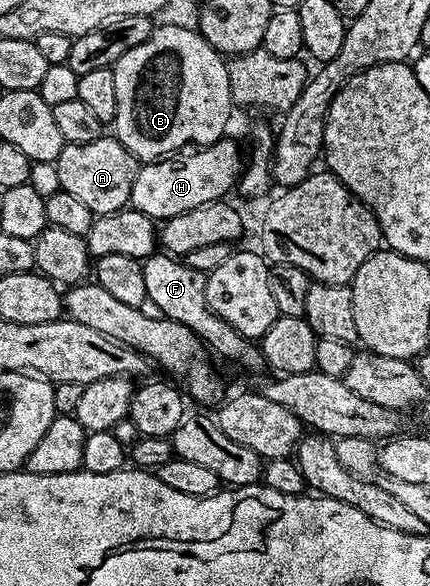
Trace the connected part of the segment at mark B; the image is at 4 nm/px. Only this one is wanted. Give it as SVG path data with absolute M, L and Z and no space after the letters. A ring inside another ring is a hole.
M164 24L161 26L153 27L152 33L150 34L150 38L146 38L146 42L142 42L142 46L134 46L134 50L126 50L126 54L122 54L122 58L118 58L118 62L111 67L112 73L114 74L114 90L118 94L118 114L116 115L114 121L114 129L116 128L116 132L114 131L115 139L120 141L122 146L126 146L126 150L130 150L133 156L136 157L137 161L140 162L151 162L153 160L158 160L161 158L171 157L173 154L179 153L181 150L179 148L184 148L188 143L196 144L192 146L207 146L210 144L216 143L217 140L221 139L225 135L224 132L228 128L228 119L232 116L232 111L234 111L234 105L231 98L231 90L230 90L230 78L228 77L228 64L226 63L225 57L221 55L221 53L213 50L211 46L207 42L204 41L204 37L200 35L199 31L195 27L192 28L183 28L180 24Z

